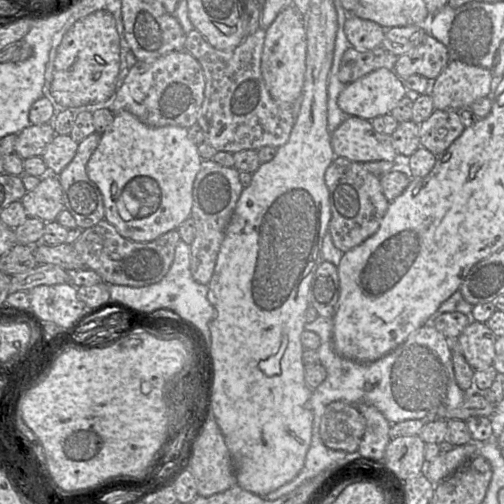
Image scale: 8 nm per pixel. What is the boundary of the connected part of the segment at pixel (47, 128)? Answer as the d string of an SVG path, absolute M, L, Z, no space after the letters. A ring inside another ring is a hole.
M52 122L30 124L17 134L14 151L22 159L41 156L55 135Z

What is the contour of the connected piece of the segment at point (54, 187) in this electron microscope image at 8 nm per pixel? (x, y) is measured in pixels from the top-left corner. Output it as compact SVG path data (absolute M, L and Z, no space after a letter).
M47 173L31 191L26 191L20 200L30 218L42 221L57 221L58 214L65 208L63 191L58 176Z

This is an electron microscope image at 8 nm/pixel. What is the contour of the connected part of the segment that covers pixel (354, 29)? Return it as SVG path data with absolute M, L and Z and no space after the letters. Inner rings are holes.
M348 14L344 31L351 47L368 51L382 46L386 29L373 21Z

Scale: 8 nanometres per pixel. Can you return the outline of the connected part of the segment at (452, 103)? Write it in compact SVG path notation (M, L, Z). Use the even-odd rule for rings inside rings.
M450 60L439 76L431 82L429 89L436 110L469 109L476 101L494 93L502 77L494 77L492 73L480 66L468 65L461 61Z

